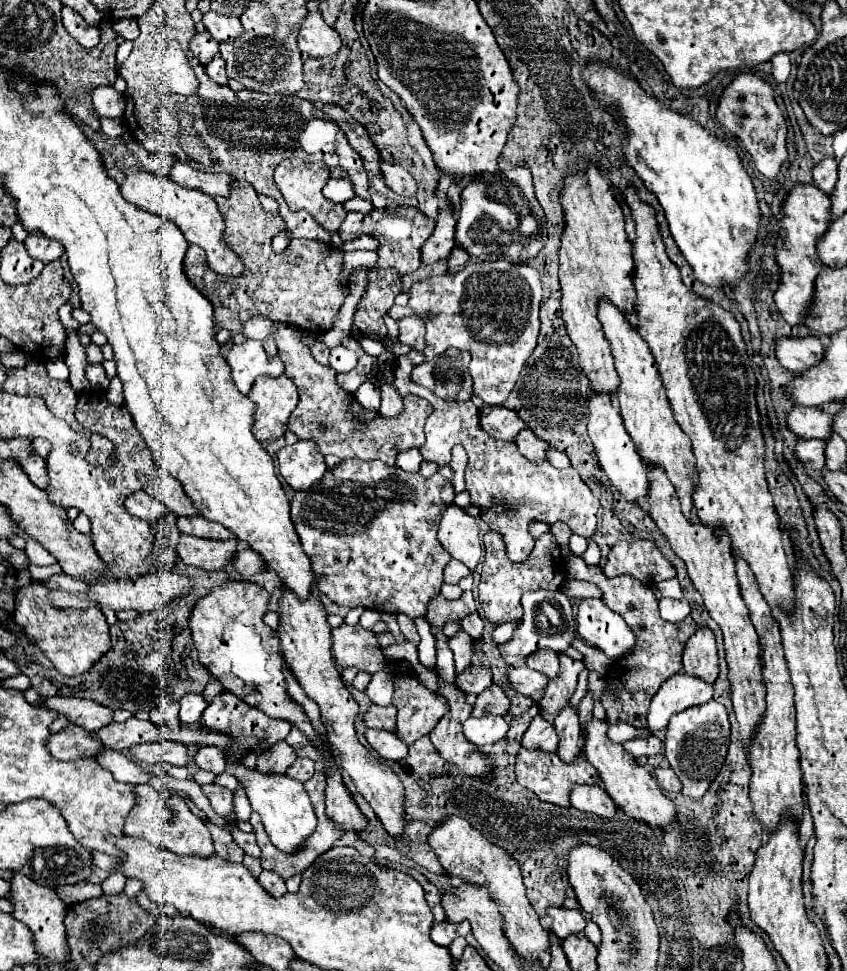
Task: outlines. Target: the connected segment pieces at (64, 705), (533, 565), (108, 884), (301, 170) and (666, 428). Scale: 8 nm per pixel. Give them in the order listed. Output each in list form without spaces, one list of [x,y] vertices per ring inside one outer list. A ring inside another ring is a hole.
[[[48,697],[44,699],[44,707],[50,707],[70,719],[70,723],[82,725],[88,731],[100,731],[108,723],[114,721],[114,709],[98,705],[94,701],[78,699],[78,697]]]
[[[488,531],[484,535],[484,563],[482,563],[482,579],[478,585],[478,599],[480,605],[492,623],[504,623],[504,621],[514,621],[522,615],[522,603],[520,597],[528,591],[538,591],[538,589],[560,589],[560,585],[566,579],[564,571],[564,557],[560,553],[560,547],[554,539],[552,533],[544,533],[536,539],[536,545],[532,549],[532,555],[522,561],[514,563],[506,555],[506,545],[502,541],[502,535],[496,531]]]
[[[115,872],[109,875],[102,883],[103,893],[106,895],[117,895],[123,892],[126,878],[121,873]]]
[[[282,161],[282,163],[278,163],[278,167],[276,167],[276,171],[274,171],[274,181],[276,181],[282,197],[286,199],[288,207],[290,207],[292,211],[300,211],[300,209],[308,211],[308,213],[316,219],[316,223],[322,225],[328,233],[336,233],[338,227],[340,227],[340,223],[342,223],[344,217],[346,217],[346,211],[344,211],[342,205],[330,203],[330,201],[324,199],[322,187],[326,185],[328,179],[330,179],[330,177],[328,177],[328,167],[326,167],[326,163],[323,161],[314,163],[298,161],[298,165],[294,165],[294,163],[290,163],[290,161]]]
[[[608,299],[598,301],[598,319],[604,327],[604,333],[612,345],[616,371],[620,377],[618,387],[618,405],[624,417],[624,427],[628,435],[634,439],[636,451],[648,465],[662,465],[668,479],[676,487],[676,493],[682,503],[682,513],[688,519],[694,519],[694,505],[692,505],[692,491],[696,485],[698,473],[694,473],[694,453],[690,449],[690,439],[678,427],[674,413],[668,405],[668,397],[662,389],[662,381],[658,377],[656,361],[648,349],[648,345],[638,337],[636,327],[628,321],[628,317]]]

